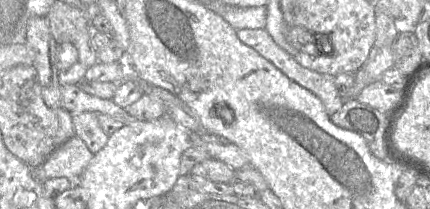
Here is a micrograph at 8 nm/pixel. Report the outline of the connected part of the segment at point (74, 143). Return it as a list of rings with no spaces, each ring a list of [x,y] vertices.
[[[74,135],[54,150],[40,168],[46,179],[65,177],[76,181],[93,156],[82,139]]]

